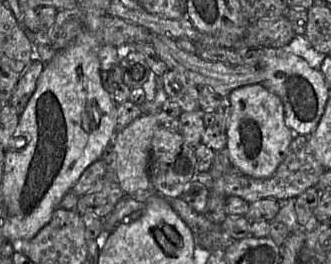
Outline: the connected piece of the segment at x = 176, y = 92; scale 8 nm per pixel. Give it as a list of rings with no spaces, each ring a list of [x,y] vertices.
[[[168,70],[161,76],[169,100],[176,102],[183,112],[200,111],[199,90],[185,74]]]

